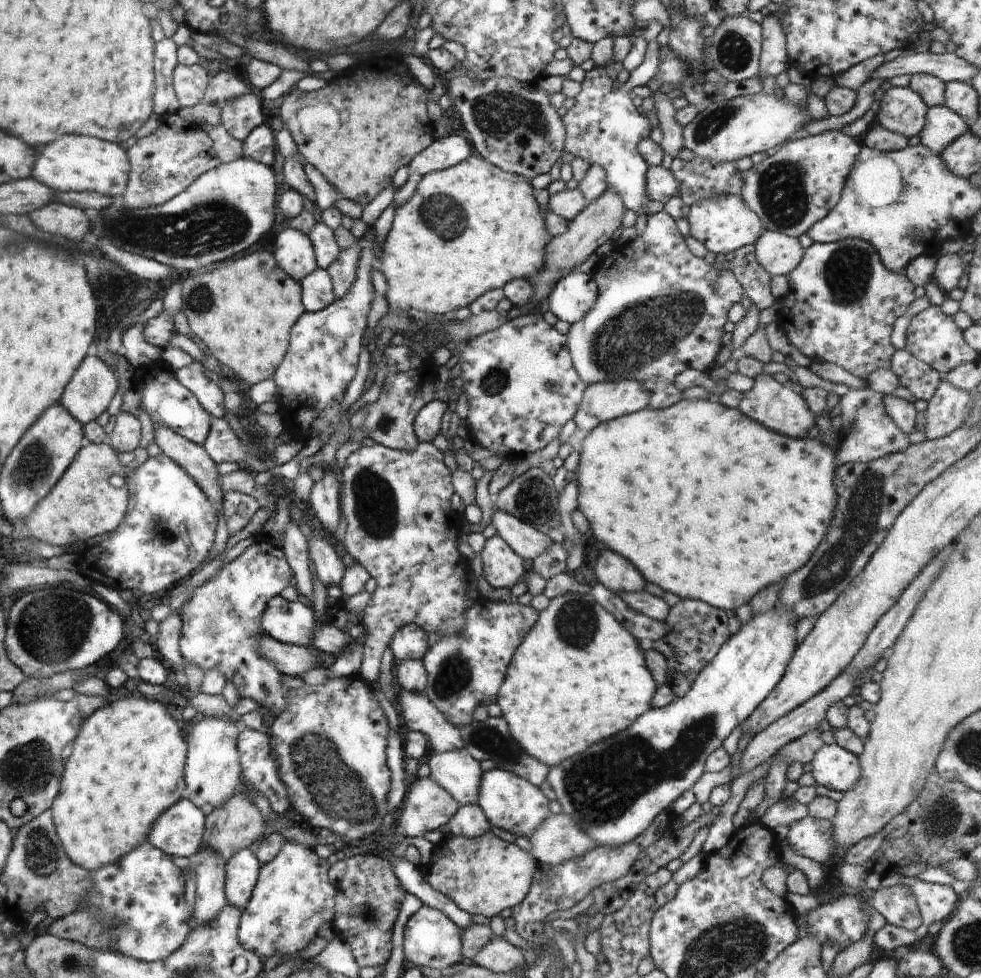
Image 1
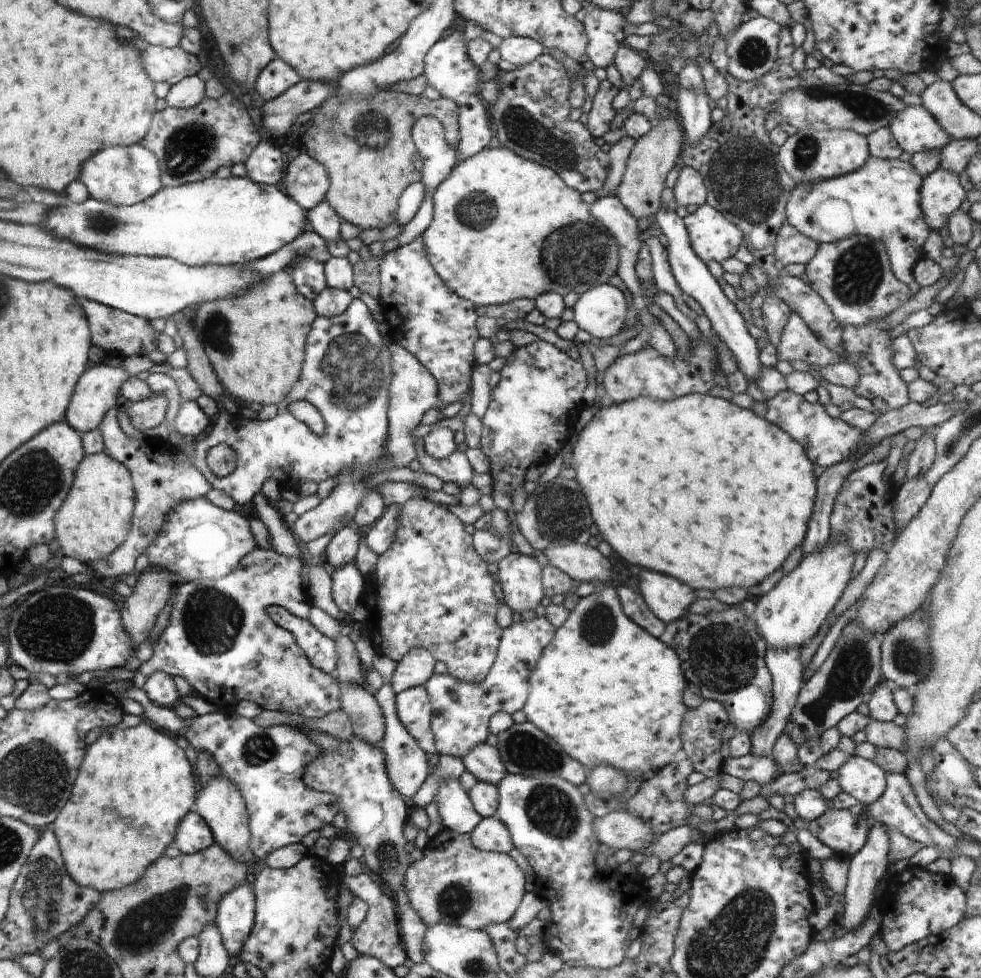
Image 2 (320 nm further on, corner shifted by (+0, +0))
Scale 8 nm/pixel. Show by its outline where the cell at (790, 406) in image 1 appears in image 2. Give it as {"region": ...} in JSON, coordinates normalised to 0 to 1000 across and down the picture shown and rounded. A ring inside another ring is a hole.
{"region":[[[803,399],[797,400],[781,412],[783,421],[779,427],[785,430],[785,434],[790,434],[801,441],[801,444],[813,452],[828,474],[844,479],[858,471],[866,471],[878,463],[884,463],[881,442],[872,436],[866,436],[861,429],[846,426],[840,420],[840,414],[835,411],[825,412],[819,405]]]}

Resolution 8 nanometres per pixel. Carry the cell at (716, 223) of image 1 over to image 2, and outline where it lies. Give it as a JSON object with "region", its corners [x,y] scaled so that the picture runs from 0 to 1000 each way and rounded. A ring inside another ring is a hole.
{"region":[[[722,208],[696,223],[704,253],[718,268],[738,268],[758,249],[757,237]]]}

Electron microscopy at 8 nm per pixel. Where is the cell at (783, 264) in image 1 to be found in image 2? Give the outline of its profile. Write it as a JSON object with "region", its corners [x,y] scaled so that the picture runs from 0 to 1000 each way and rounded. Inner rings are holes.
{"region":[[[802,225],[795,232],[790,247],[790,261],[800,272],[823,270],[832,260],[835,248],[813,237]]]}

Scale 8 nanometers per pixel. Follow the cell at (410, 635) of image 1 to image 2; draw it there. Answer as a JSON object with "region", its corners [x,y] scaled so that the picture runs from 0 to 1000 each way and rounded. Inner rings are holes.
{"region":[[[421,663],[407,676],[398,695],[403,710],[420,702],[430,702],[442,689],[444,674],[431,663]]]}

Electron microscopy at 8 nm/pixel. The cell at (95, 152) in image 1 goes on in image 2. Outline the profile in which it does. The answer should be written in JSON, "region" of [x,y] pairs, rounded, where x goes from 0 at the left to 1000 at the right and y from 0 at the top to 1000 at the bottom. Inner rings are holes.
{"region":[[[148,148],[110,150],[84,169],[81,183],[90,193],[91,200],[115,210],[138,210],[160,198],[166,191],[163,164]]]}

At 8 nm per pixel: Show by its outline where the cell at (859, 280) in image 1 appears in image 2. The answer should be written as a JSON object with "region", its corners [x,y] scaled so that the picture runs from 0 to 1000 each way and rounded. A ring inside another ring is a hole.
{"region":[[[859,240],[854,247],[835,248],[832,260],[822,270],[826,292],[846,314],[857,332],[879,333],[888,327],[903,324],[922,309],[931,305],[926,291],[916,287],[909,278],[906,262],[900,247],[881,240]]]}

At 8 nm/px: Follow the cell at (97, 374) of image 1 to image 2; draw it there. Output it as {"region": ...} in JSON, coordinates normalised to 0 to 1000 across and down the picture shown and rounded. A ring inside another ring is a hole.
{"region":[[[94,372],[88,377],[88,384],[80,388],[80,401],[75,401],[75,413],[71,413],[71,425],[67,431],[80,442],[100,440],[105,425],[118,415],[120,401],[130,382],[124,375]]]}

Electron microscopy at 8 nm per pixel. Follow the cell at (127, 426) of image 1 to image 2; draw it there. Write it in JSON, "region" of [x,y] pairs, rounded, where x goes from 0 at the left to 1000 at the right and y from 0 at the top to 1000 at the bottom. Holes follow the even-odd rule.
{"region":[[[153,404],[147,409],[128,413],[127,417],[136,436],[146,441],[149,438],[159,438],[168,429],[170,411],[166,405]]]}

